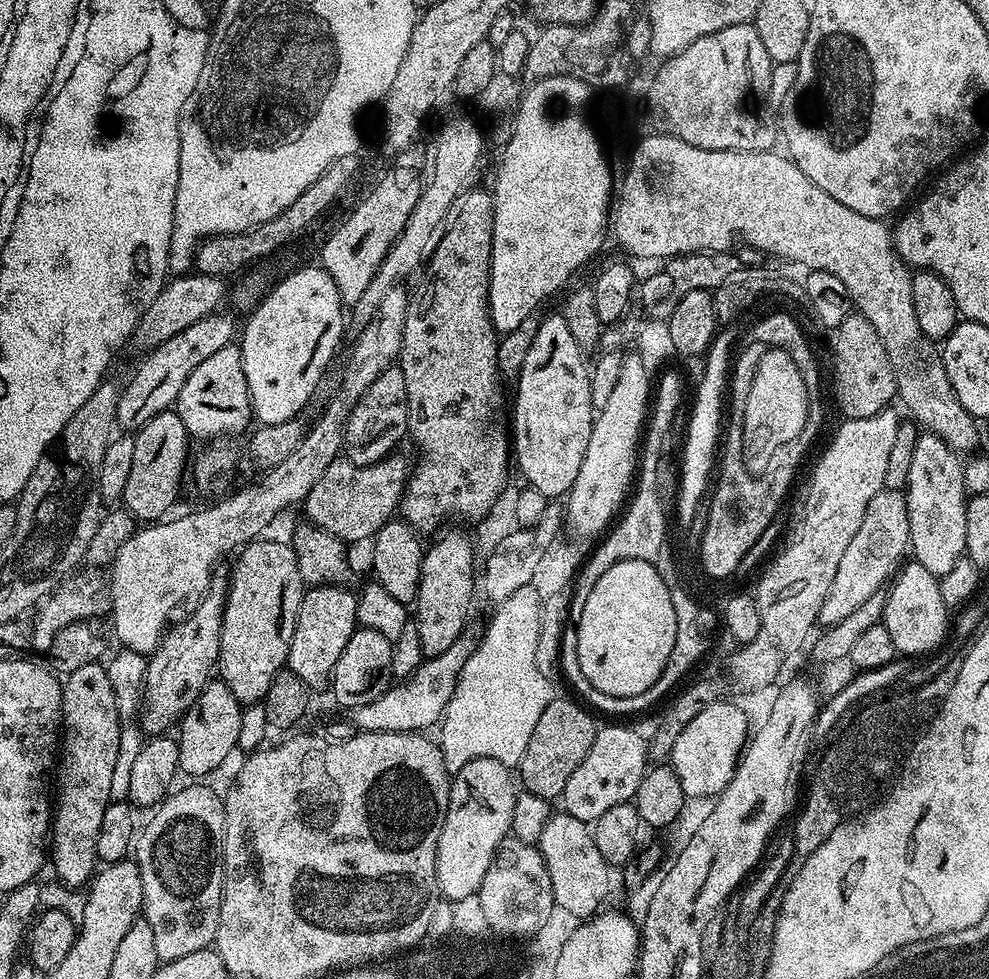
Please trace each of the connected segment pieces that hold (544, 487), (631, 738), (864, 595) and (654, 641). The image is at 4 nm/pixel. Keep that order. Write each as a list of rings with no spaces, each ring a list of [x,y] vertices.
[[[563,315],[544,316],[540,321],[530,350],[526,350],[526,362],[522,362],[516,384],[516,436],[514,432],[514,464],[520,467],[527,487],[538,490],[549,498],[560,498],[574,486],[578,469],[590,442],[590,430],[594,419],[592,391],[590,390],[590,364],[584,361],[585,353],[574,342]]]
[[[624,724],[597,727],[590,751],[587,752],[586,758],[582,758],[578,770],[574,770],[574,774],[570,774],[570,779],[566,782],[562,797],[563,811],[569,812],[583,824],[591,825],[598,818],[602,818],[606,810],[629,803],[635,797],[649,767],[648,754],[650,756],[649,745],[644,745],[643,738],[634,729],[627,728]]]
[[[899,489],[880,491],[867,504],[862,525],[838,562],[838,572],[834,574],[834,579],[826,592],[819,623],[823,627],[832,627],[858,606],[862,606],[867,598],[884,586],[882,585],[884,582],[886,584],[889,581],[899,565],[898,558],[904,552],[907,553],[910,545],[909,514],[905,505],[905,495]]]
[[[642,559],[614,562],[614,566],[610,566],[610,570],[606,570],[598,582],[594,582],[594,590],[590,590],[590,598],[586,598],[586,606],[582,606],[582,614],[574,625],[577,630],[578,663],[586,681],[603,694],[622,698],[641,695],[654,686],[666,666],[677,633],[677,619],[670,591],[655,563]]]

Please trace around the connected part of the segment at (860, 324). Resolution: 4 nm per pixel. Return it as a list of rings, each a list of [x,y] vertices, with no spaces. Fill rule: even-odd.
[[[859,314],[847,316],[834,330],[832,340],[832,360],[836,363],[834,382],[841,389],[841,400],[852,416],[870,418],[871,412],[882,412],[889,407],[891,400],[897,399],[894,366],[882,346],[882,338],[866,318]]]

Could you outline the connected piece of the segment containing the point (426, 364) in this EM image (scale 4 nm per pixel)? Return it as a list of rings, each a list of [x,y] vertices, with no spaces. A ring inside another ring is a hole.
[[[469,187],[454,202],[448,215],[446,234],[442,234],[442,242],[438,242],[434,254],[426,261],[415,281],[416,289],[413,287],[408,297],[406,330],[402,334],[398,367],[405,376],[407,435],[420,447],[420,457],[414,460],[415,467],[411,469],[408,486],[404,489],[402,516],[421,534],[435,533],[447,516],[482,519],[504,488],[508,464],[510,468],[510,436],[496,421],[500,412],[502,383],[496,349],[498,333],[488,316],[493,238],[494,202],[491,191],[487,187]]]

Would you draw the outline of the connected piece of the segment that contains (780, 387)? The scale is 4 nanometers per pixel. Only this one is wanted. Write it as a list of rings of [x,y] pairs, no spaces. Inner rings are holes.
[[[769,347],[758,362],[758,370],[754,374],[754,382],[750,382],[748,399],[748,424],[744,424],[744,456],[748,456],[748,464],[757,468],[765,464],[768,455],[776,444],[784,444],[784,440],[796,436],[800,432],[800,424],[804,424],[804,388],[800,388],[802,376],[794,366],[794,361],[786,350]]]

